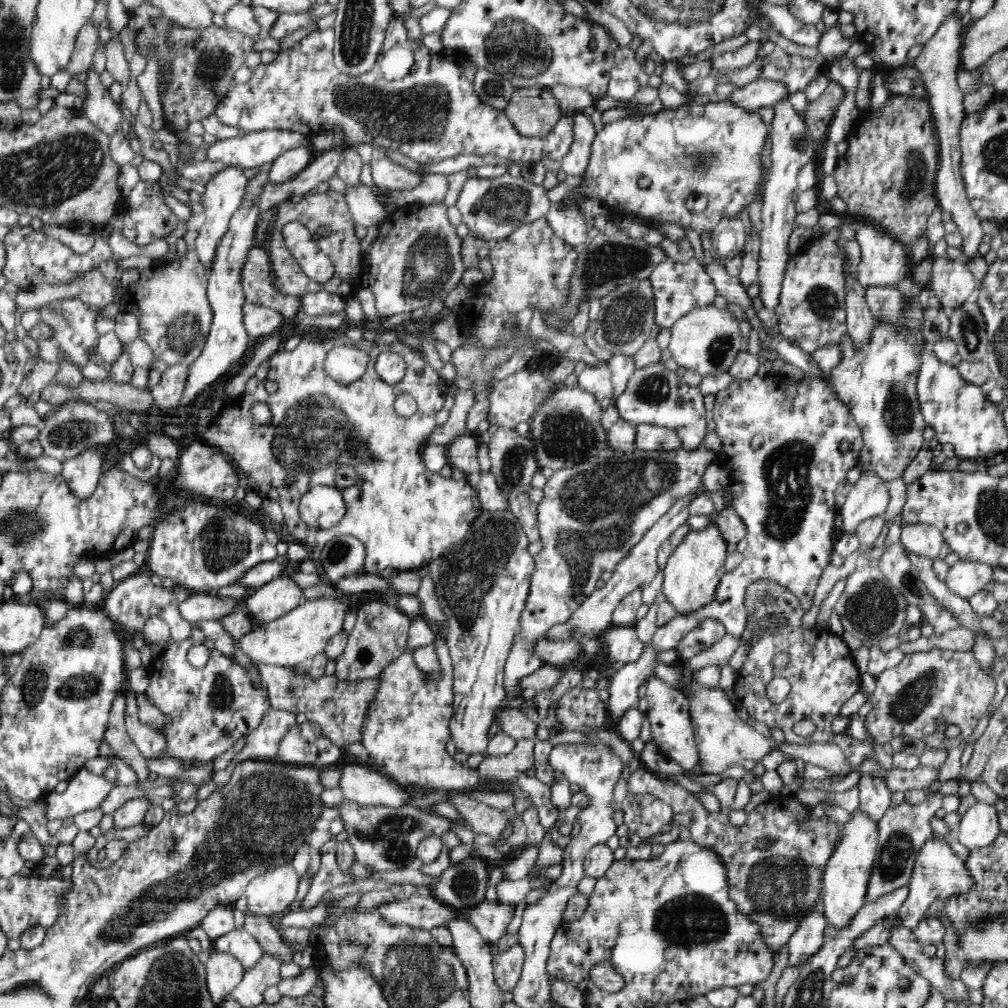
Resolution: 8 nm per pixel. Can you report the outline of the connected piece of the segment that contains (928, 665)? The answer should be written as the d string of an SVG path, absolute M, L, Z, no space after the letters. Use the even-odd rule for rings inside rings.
M934 649L926 652L915 652L905 657L892 668L883 670L876 677L875 692L872 698L872 708L863 723L867 733L872 736L874 742L884 746L894 736L912 736L923 740L925 744L937 749L952 749L966 740L978 724L978 720L987 712L992 704L994 696L998 692L997 675L993 671L983 670L978 664L973 651L947 651ZM948 724L958 726L960 734L955 739L947 738L946 728Z

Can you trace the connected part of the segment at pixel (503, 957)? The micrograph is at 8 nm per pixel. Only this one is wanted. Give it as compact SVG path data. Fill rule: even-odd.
M520 943L512 945L494 959L493 973L495 981L502 991L513 992L518 980L520 980L523 964L524 949Z

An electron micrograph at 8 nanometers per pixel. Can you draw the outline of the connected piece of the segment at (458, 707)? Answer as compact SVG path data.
M509 508L496 512L482 509L464 539L427 566L439 606L448 618L444 637L454 674L450 738L457 750L468 756L484 754L497 709L519 708L526 700L506 693L503 672L536 568L529 546L522 525Z

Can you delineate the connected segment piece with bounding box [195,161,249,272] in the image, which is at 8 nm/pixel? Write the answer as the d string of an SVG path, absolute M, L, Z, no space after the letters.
M231 161L226 162L222 172L218 172L216 176L212 176L205 185L205 192L202 194L201 204L204 206L206 222L201 226L200 231L196 232L195 255L199 257L200 262L210 271L210 266L214 262L214 254L218 248L219 240L228 232L228 224L230 223L233 213L242 204L242 198L246 196L245 190L248 186L249 179L242 175L242 170L239 166L233 166Z

